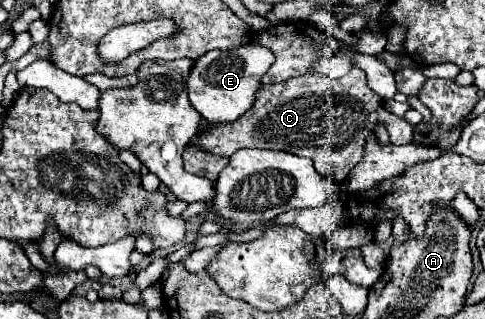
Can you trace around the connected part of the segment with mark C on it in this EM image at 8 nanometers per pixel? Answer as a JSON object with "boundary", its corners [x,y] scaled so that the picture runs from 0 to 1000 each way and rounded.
{"boundary":[[[728,207],[707,245],[682,251],[670,238],[616,238],[575,263],[538,270],[526,326],[497,376],[447,395],[406,445],[435,483],[476,489],[493,464],[551,464],[584,470],[645,502],[649,533],[691,577],[703,577],[724,527],[748,502],[757,433],[773,414],[777,389],[794,389],[806,451],[847,451],[852,395],[794,345],[790,307],[757,270],[757,238],[744,213]]]}

